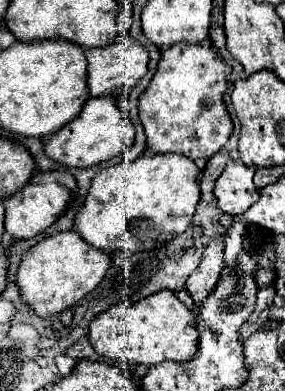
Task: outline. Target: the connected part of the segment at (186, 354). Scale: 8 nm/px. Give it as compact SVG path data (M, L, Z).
M171 290L155 292L131 306L117 304L93 318L89 340L97 354L115 362L155 366L163 360L183 362L195 354L197 332L193 312Z

